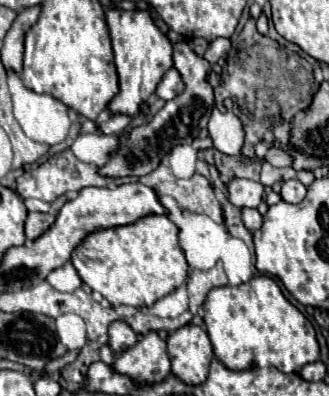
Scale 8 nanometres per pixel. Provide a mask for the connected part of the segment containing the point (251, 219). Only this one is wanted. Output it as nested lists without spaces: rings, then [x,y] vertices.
[[[244,209],[242,221],[250,231],[258,231],[262,227],[262,215],[258,213],[258,209]]]

